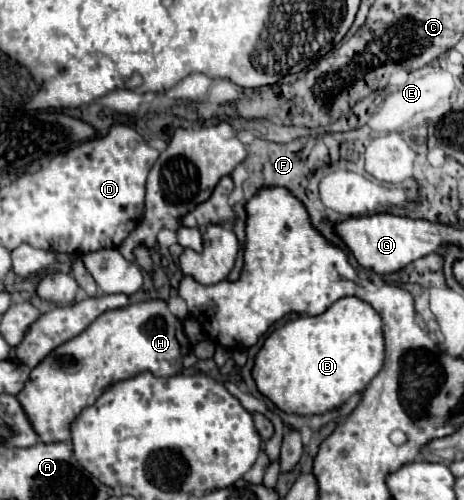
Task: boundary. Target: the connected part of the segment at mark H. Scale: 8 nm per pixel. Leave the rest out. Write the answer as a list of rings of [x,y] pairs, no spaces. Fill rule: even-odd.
[[[145,300],[145,302],[129,304],[125,308],[107,310],[97,320],[93,320],[81,334],[63,342],[51,354],[47,354],[31,370],[31,376],[25,382],[25,388],[17,394],[17,400],[25,406],[25,412],[29,414],[33,426],[37,426],[37,434],[41,442],[69,440],[69,426],[73,418],[85,406],[91,406],[105,392],[105,388],[109,388],[113,382],[133,378],[141,372],[151,372],[153,376],[161,376],[161,378],[175,376],[183,368],[183,356],[187,350],[189,350],[189,340],[183,332],[183,322],[169,312],[165,300]]]

